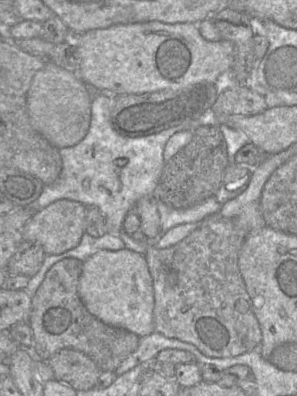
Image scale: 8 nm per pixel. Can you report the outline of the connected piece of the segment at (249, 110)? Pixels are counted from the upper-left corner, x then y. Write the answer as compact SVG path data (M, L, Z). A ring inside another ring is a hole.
M235 84L218 95L211 110L220 115L254 116L267 108L264 96L243 84Z

